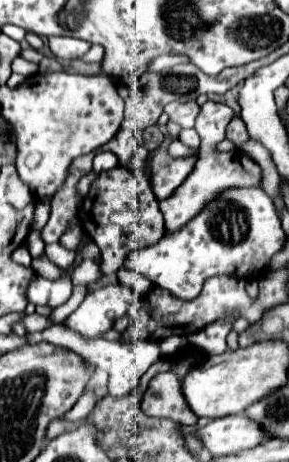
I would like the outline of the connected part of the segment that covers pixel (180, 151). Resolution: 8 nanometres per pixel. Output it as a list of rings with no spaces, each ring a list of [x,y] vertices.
[[[178,139],[173,140],[167,149],[168,155],[170,155],[171,157],[174,157],[174,158],[186,157],[195,152],[196,151],[194,149],[191,149],[191,148],[185,146]]]

